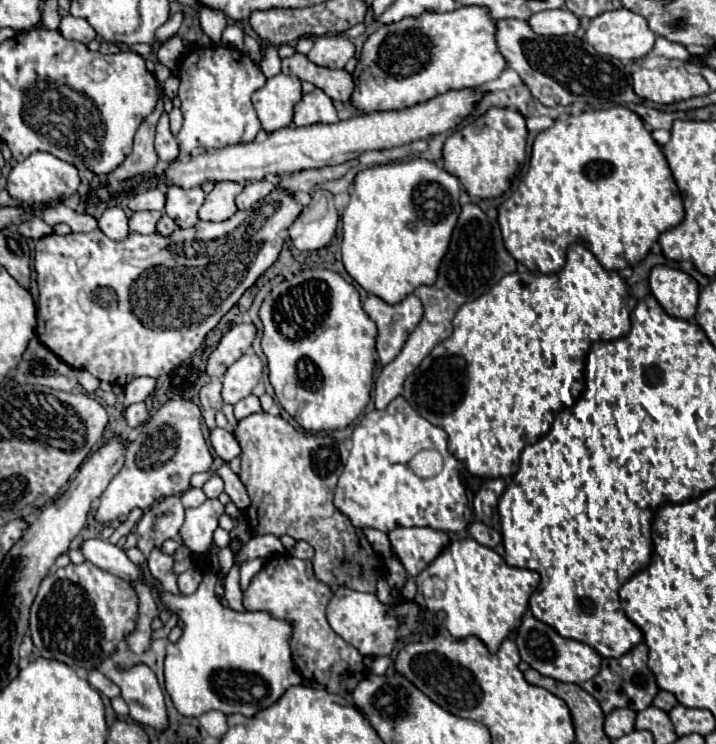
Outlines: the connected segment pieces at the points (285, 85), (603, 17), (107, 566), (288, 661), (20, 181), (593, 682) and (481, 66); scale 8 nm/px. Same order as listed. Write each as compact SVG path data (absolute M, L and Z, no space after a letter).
M278 74L268 78L266 86L252 96L252 104L264 132L270 134L286 128L294 118L294 106L298 100L302 100L302 88L296 76Z
M618 8L618 10L610 10L604 12L596 18L590 20L590 26L586 30L586 40L600 52L606 56L614 56L618 60L636 60L646 56L652 46L654 46L654 32L648 28L648 22L644 16L634 14L626 8Z
M90 538L90 540L84 540L80 544L80 550L84 554L84 558L88 562L92 562L94 566L106 570L106 572L112 572L124 580L138 580L142 574L142 570L132 564L128 560L128 556L124 554L124 550L116 544L110 544L106 540L100 540L100 538Z
M216 574L204 576L198 590L190 596L172 596L164 592L164 604L174 610L182 622L184 632L180 640L174 644L176 652L166 654L164 660L164 686L170 694L176 710L182 716L202 716L210 710L220 710L222 714L242 714L242 716L254 716L262 708L270 708L270 704L276 704L280 696L296 684L302 684L302 676L296 670L296 664L292 660L290 652L290 636L292 636L292 622L278 620L270 616L268 612L236 612L228 606L222 606L214 594Z
M34 152L26 160L16 162L12 166L12 172L8 176L8 192L10 196L28 202L28 204L42 204L42 202L56 202L56 200L68 200L78 194L80 176L76 166L58 160L50 152Z
M640 642L622 658L604 658L600 672L588 682L584 682L582 688L600 702L604 714L610 714L616 708L630 708L634 712L646 710L660 690L654 674L648 668L648 648L644 642Z
M460 6L444 14L424 12L416 18L378 26L364 42L358 66L370 68L358 74L352 104L362 112L378 112L408 108L448 90L478 88L496 80L508 64L498 52L494 18L488 8Z

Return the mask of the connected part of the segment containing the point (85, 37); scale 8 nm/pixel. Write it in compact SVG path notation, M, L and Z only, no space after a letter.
M70 14L62 16L58 30L62 32L62 36L66 36L66 40L76 40L82 44L88 44L90 40L96 38L94 28L84 18L74 18Z

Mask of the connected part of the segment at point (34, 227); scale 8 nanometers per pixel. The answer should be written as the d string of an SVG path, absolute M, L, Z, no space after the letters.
M34 216L34 220L28 220L28 228L18 228L18 232L26 238L32 238L32 240L40 240L42 236L48 236L52 234L52 228L38 216Z

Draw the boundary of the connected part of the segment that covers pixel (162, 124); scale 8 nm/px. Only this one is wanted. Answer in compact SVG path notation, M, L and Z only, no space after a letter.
M164 112L160 116L160 122L156 126L156 140L154 140L154 146L156 146L156 154L162 162L172 162L178 158L178 144L176 144L176 138L172 136L170 132L170 126L168 126L168 114Z

